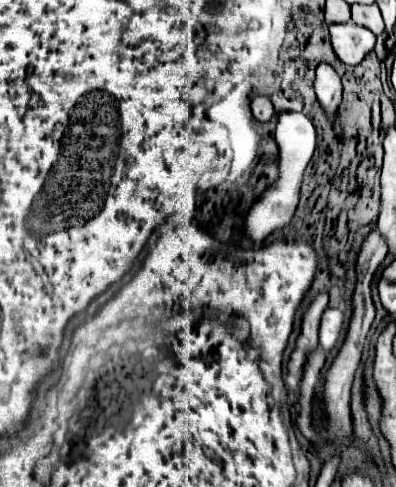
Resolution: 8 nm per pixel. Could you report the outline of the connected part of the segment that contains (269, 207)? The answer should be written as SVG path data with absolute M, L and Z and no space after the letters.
M286 111L286 113L278 115L276 145L278 145L278 151L280 151L278 153L279 177L260 195L260 199L250 207L248 215L244 217L244 233L250 241L262 243L266 237L284 229L292 221L294 211L296 211L298 201L300 201L303 173L316 149L316 140L317 133L314 125L304 113Z

